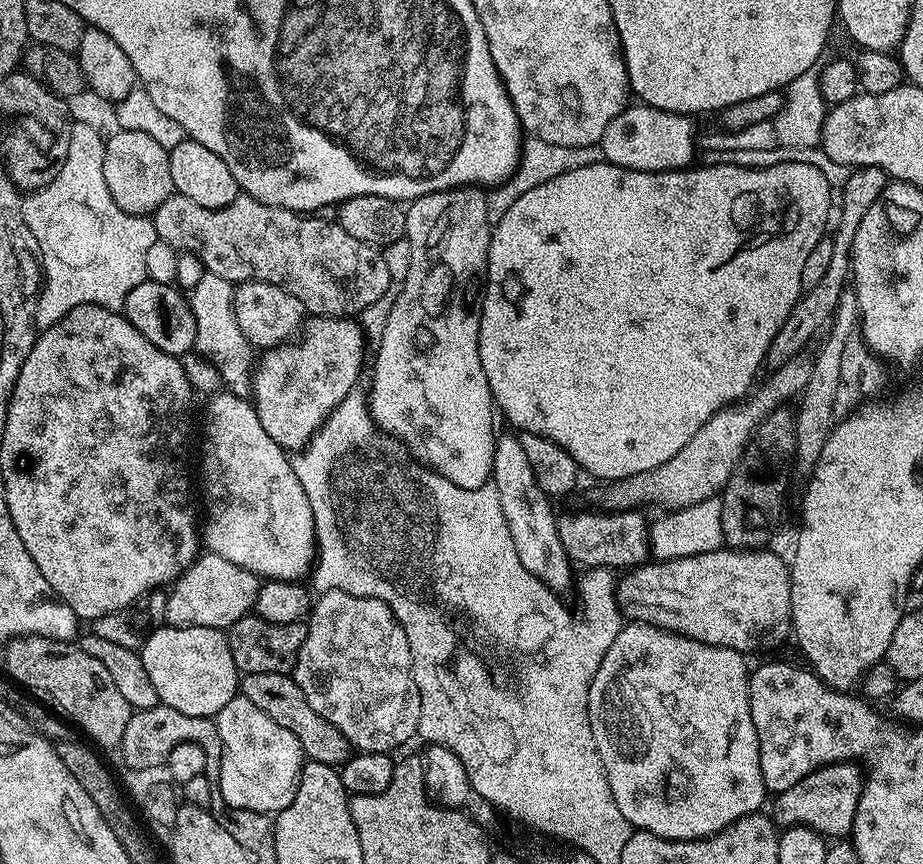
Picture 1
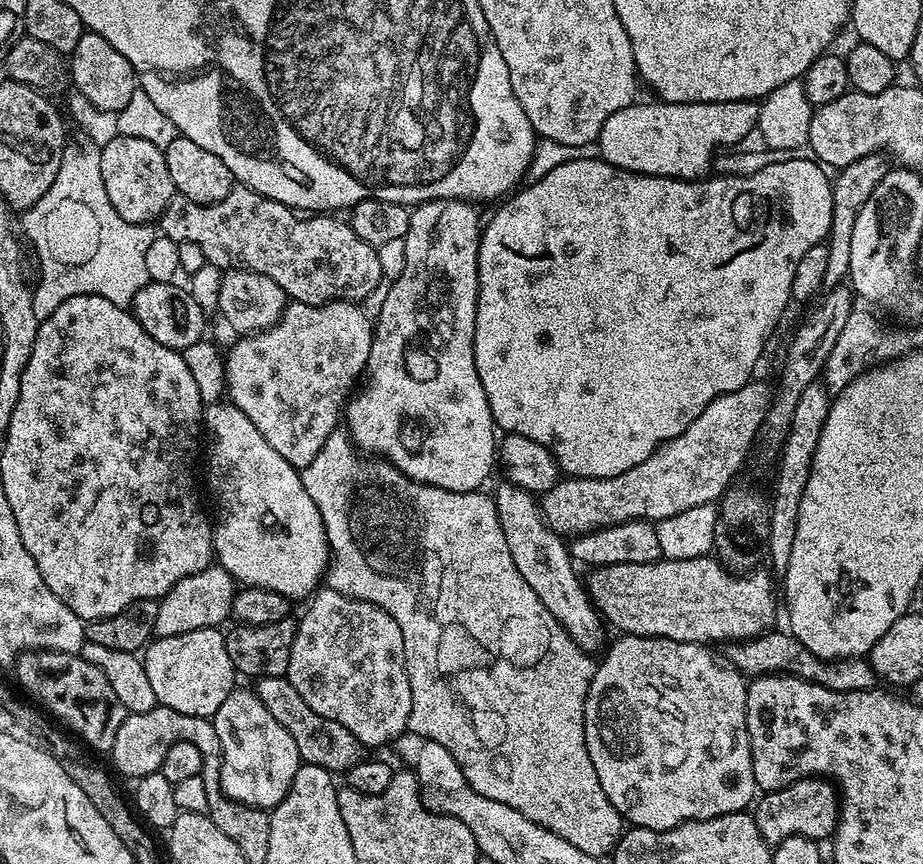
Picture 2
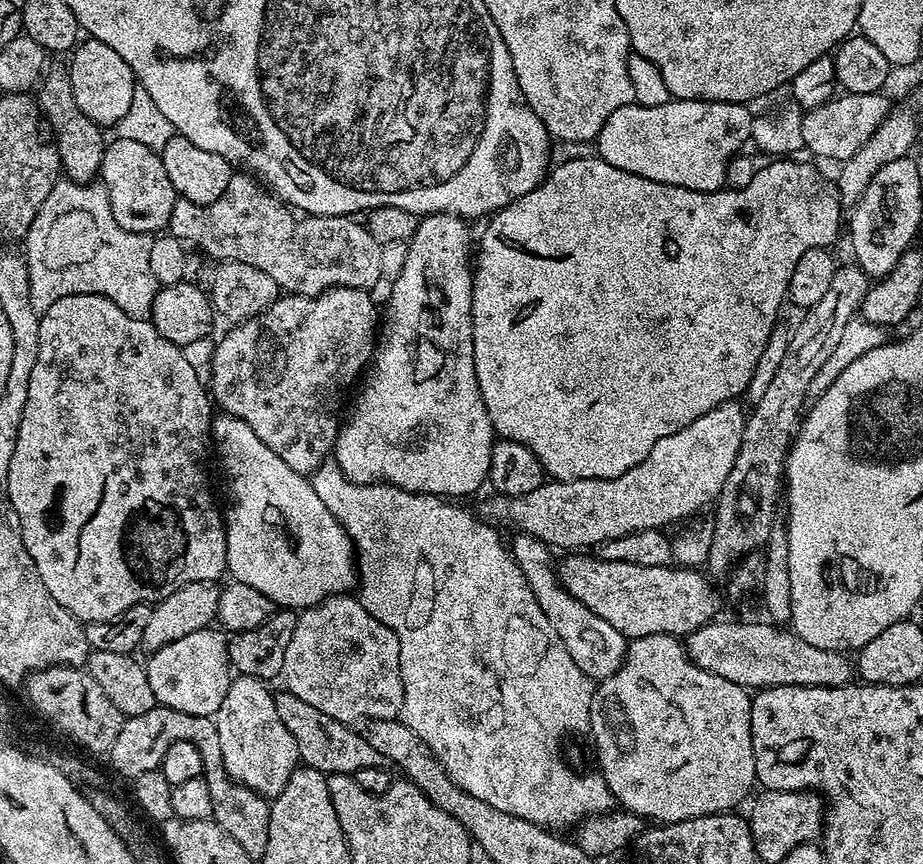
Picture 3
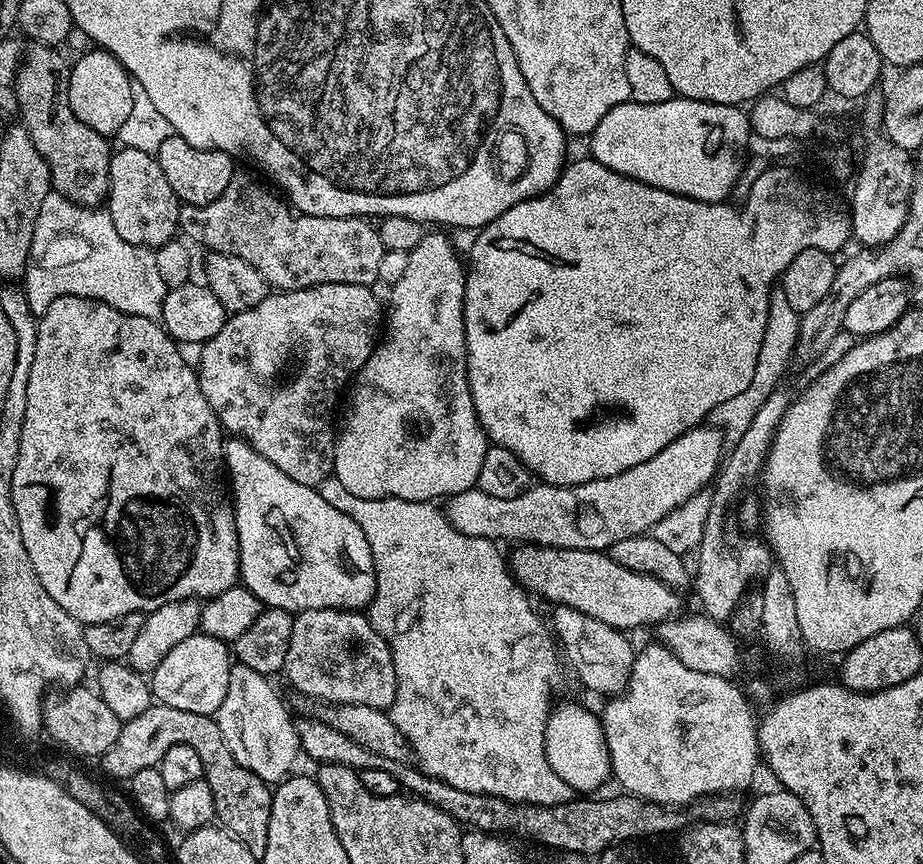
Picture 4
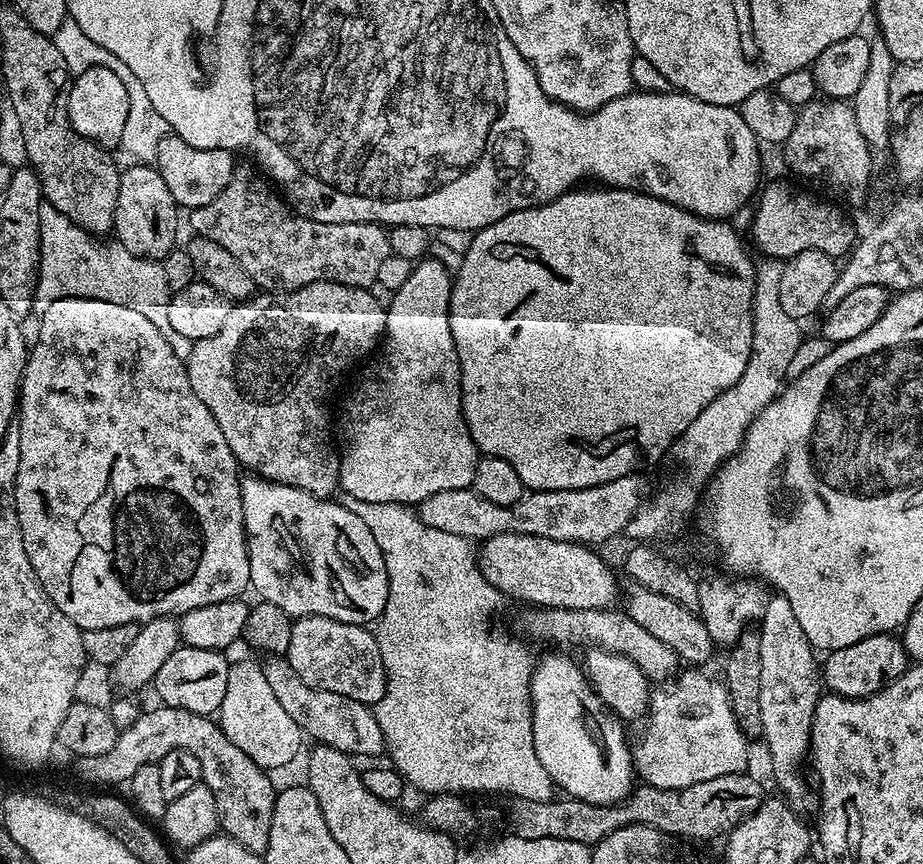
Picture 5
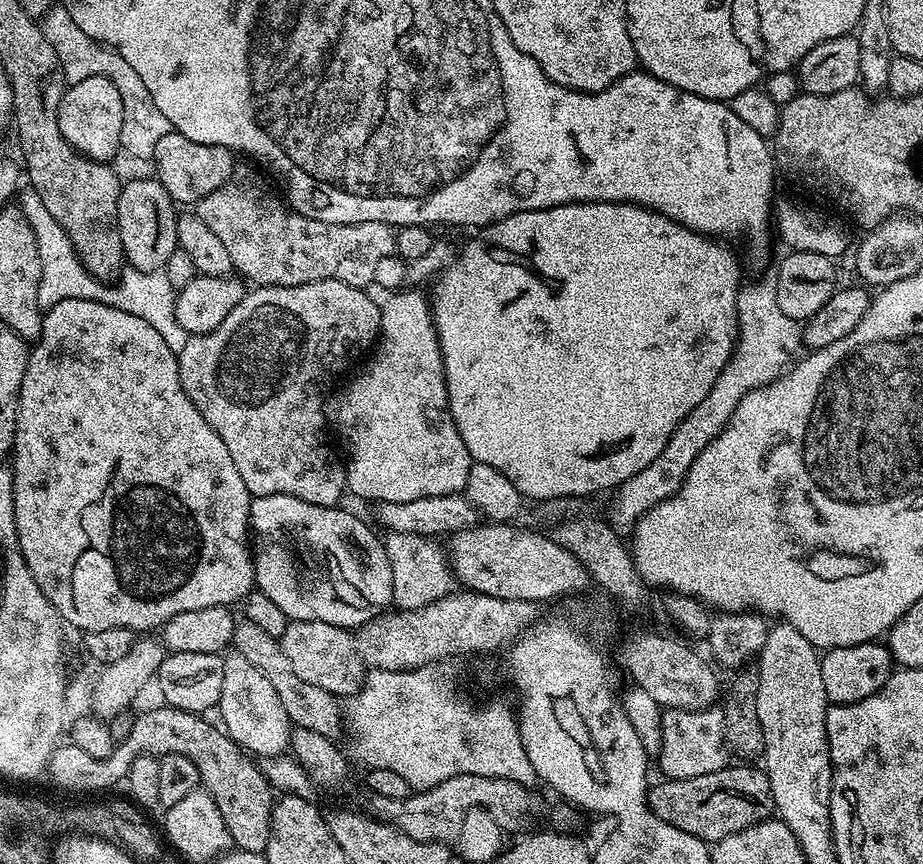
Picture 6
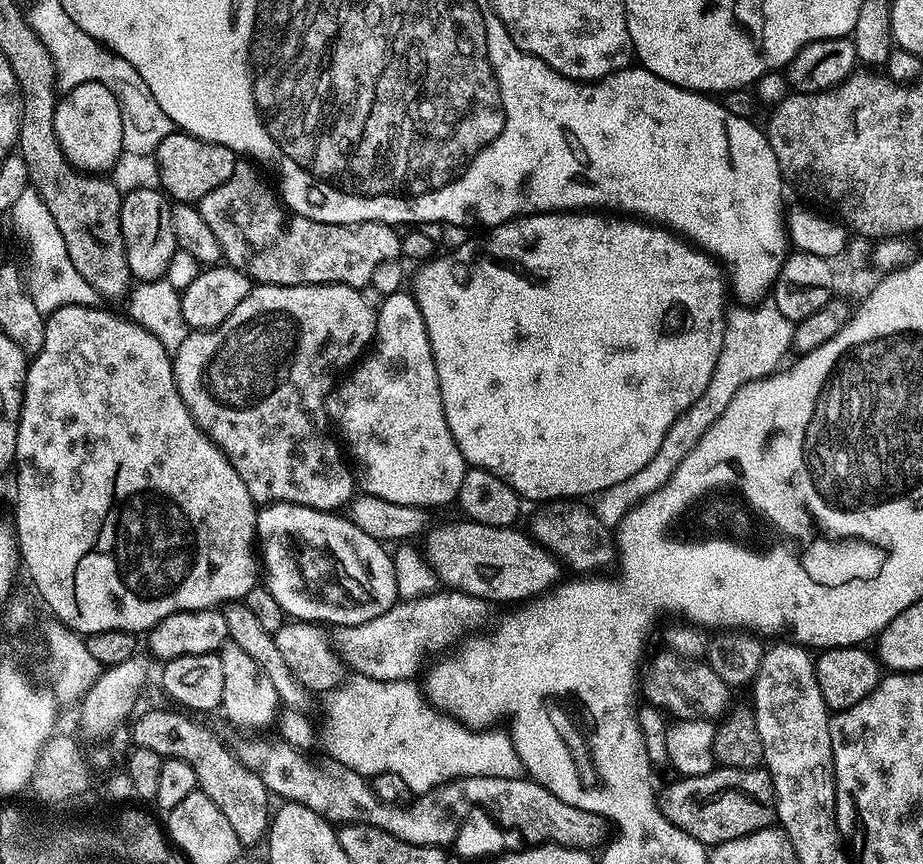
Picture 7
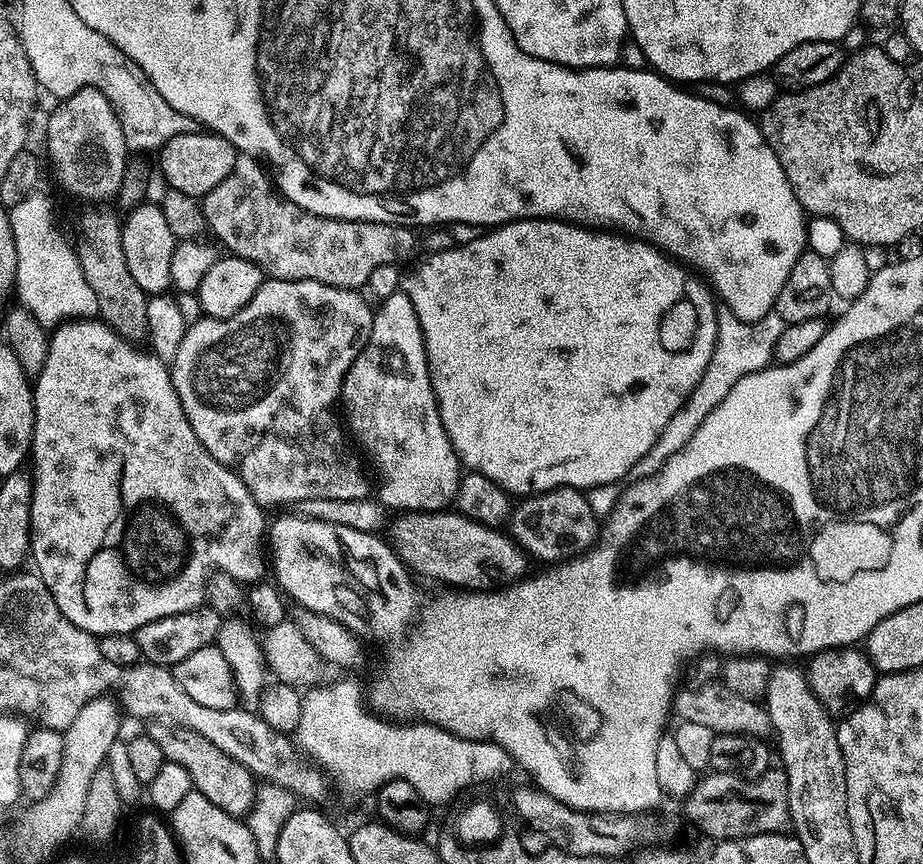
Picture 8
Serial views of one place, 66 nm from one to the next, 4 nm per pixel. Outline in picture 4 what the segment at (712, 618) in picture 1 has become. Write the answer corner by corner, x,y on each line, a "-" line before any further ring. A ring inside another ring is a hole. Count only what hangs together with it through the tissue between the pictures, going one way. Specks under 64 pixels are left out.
521,544
513,549
512,560
510,556
512,577
533,597
549,600
549,605
570,606
590,618
598,618
598,622
606,622
606,626
621,630
640,628
643,624
657,626
681,615
679,591
656,577
618,566
607,551
543,548
537,544

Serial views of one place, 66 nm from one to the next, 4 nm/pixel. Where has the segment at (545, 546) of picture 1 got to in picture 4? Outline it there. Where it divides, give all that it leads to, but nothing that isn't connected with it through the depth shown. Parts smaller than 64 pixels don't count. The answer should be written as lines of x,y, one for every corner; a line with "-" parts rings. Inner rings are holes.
558,604
551,611
550,628
558,637
567,667
569,664
576,671
577,678
592,692
623,692
628,685
637,653
637,649
632,648
631,642
624,637
627,635
621,629
606,626
606,622
598,622
598,618
590,618
570,606

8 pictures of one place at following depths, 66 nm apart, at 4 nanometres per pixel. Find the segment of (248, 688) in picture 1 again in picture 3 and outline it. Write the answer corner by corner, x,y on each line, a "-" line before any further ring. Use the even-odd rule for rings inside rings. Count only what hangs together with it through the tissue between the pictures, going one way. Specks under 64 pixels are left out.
280,690
275,693
278,718
294,734
296,744
300,747
299,763
306,768
313,768
328,776
346,776
358,770
383,768
384,757
370,746
367,735
363,731
355,732
355,727
338,722
338,718
330,718
330,714
322,714
322,710
314,710
310,702
302,702
292,692

